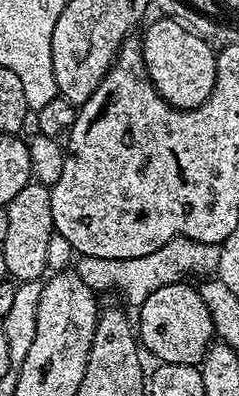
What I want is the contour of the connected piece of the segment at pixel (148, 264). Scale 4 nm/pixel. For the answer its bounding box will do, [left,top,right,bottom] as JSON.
[76,237,206,307]

